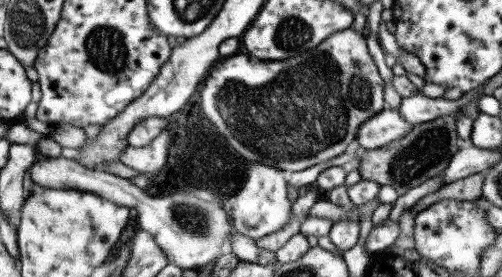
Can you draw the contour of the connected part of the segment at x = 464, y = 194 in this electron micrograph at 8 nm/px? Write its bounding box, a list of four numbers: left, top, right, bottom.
[409,172,484,217]

